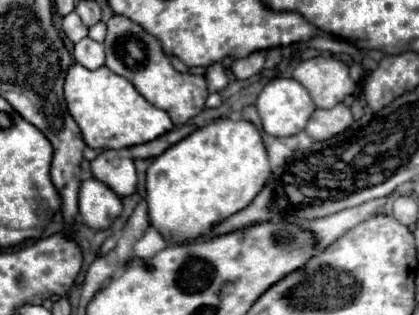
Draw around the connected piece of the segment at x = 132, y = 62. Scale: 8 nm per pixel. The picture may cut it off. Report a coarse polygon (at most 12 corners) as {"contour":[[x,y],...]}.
{"contour":[[112,16],[106,66],[176,126],[200,114],[206,78],[176,72],[140,24]]}

